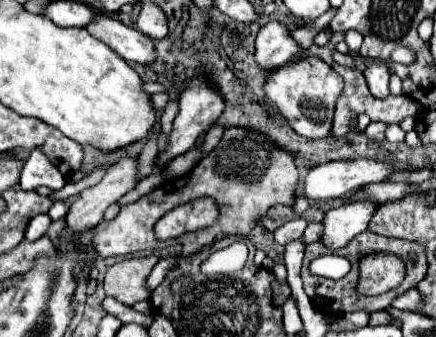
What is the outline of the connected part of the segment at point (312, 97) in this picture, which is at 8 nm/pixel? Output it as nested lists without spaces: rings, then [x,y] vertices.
[[[307,57],[295,63],[287,63],[273,73],[267,73],[267,81],[263,85],[265,95],[273,105],[279,107],[281,115],[287,123],[303,137],[309,139],[325,139],[331,135],[335,101],[343,89],[343,79],[335,73],[327,63],[317,57]]]

